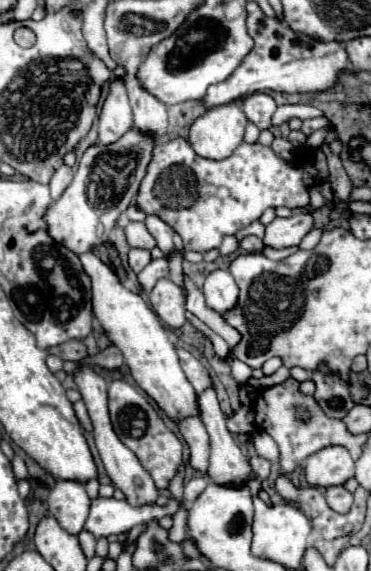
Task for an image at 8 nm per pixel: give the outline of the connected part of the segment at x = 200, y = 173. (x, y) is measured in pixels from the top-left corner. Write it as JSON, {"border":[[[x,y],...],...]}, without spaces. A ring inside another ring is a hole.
{"border":[[[175,138],[169,142],[155,144],[153,158],[147,166],[147,174],[139,186],[137,204],[143,212],[157,214],[161,220],[165,220],[183,238],[185,250],[207,252],[207,250],[219,248],[221,240],[225,236],[233,236],[239,228],[255,222],[267,208],[277,208],[277,206],[307,208],[309,206],[309,188],[317,182],[317,176],[319,176],[319,172],[317,172],[315,164],[287,162],[287,160],[279,158],[269,146],[263,146],[259,142],[255,142],[255,144],[243,142],[229,158],[207,160],[207,158],[197,156],[185,138]],[[191,174],[195,178],[195,196],[191,192],[191,188],[193,188]]]}

